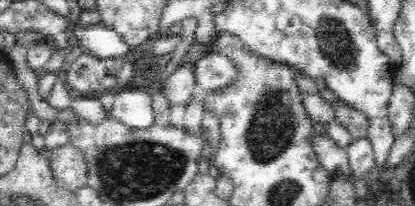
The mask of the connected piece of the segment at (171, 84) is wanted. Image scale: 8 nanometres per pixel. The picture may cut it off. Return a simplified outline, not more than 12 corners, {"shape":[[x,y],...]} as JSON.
{"shape":[[194,63],[180,65],[164,83],[170,105],[198,93]]}

